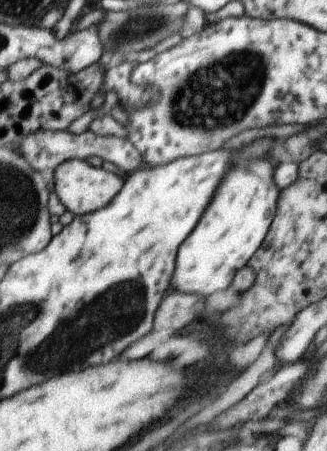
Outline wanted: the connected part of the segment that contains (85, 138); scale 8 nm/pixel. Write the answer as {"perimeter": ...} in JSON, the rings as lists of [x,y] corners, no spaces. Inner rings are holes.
{"perimeter":[[[90,129],[81,135],[74,135],[74,133],[70,133],[68,130],[41,130],[33,134],[21,146],[20,152],[25,155],[35,169],[46,173],[47,176],[54,175],[60,165],[75,158],[86,160],[92,156],[102,157],[104,160],[116,165],[120,175],[136,171],[143,163],[140,153],[129,140],[119,139],[114,136],[100,136]]]}

